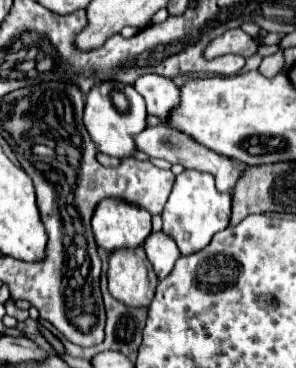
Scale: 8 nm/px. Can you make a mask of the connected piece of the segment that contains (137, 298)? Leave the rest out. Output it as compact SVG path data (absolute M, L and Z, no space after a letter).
M142 247L118 249L118 251L110 253L110 257L108 257L108 289L114 299L120 299L128 307L148 307L154 297L156 285L158 285L158 277L154 273L152 265L148 263L148 257L144 255Z

